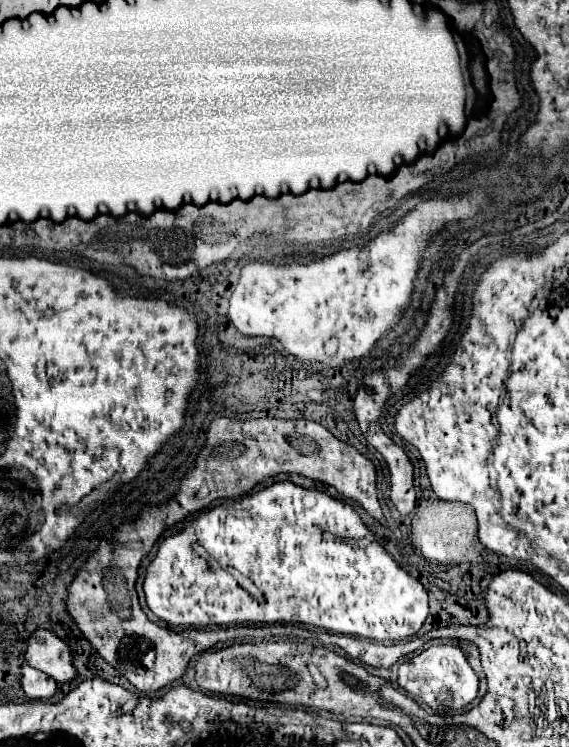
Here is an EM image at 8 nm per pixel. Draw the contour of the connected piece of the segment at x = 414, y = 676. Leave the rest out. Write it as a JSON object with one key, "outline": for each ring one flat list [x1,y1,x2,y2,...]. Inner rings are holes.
{"outline":[[431,645,399,665,399,685,431,709,461,709,477,697,479,679,457,645]]}

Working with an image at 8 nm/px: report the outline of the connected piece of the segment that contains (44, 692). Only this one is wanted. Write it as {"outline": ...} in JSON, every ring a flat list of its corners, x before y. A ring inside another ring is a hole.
{"outline":[[29,665,19,667,19,679,29,699,49,699,57,693,57,683,43,671,37,671]]}

